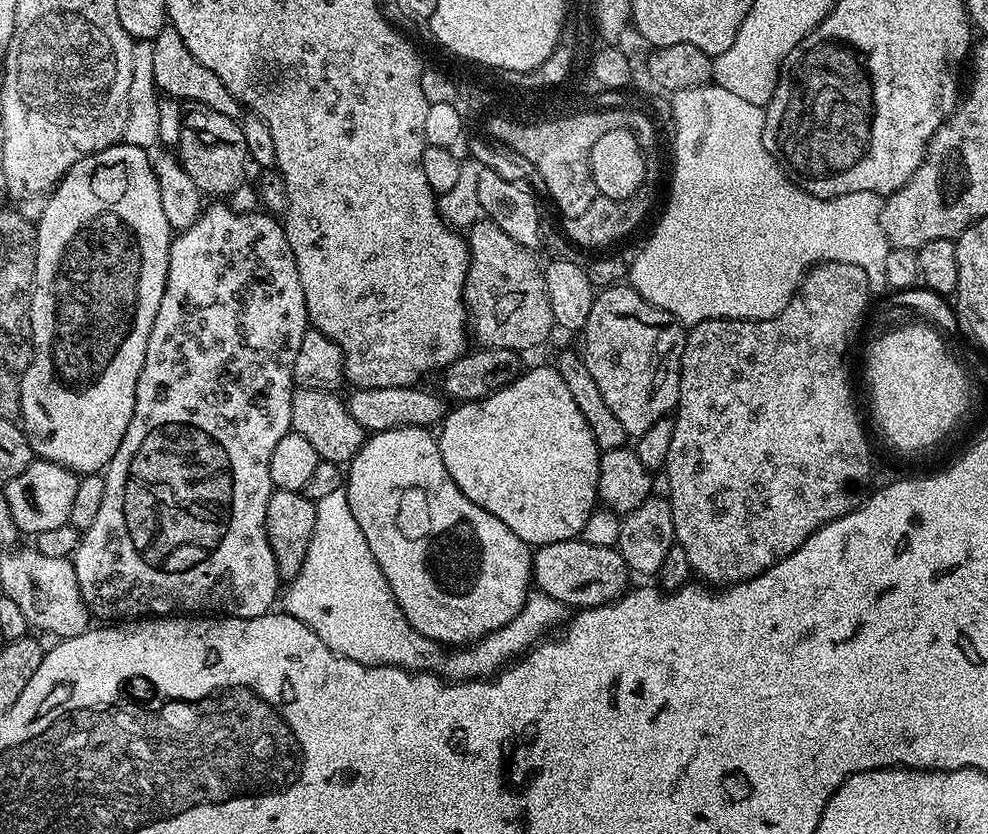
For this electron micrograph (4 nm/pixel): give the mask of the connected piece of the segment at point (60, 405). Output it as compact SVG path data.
M121 142L82 158L52 189L47 197L48 205L45 206L44 213L41 214L36 224L36 277L30 302L32 357L30 366L26 366L26 370L22 373L20 383L22 406L19 423L23 427L24 435L28 438L29 446L39 459L49 460L77 474L103 473L108 463L114 458L126 434L126 426L130 426L130 418L134 414L138 374L142 374L150 330L154 326L154 318L158 314L158 306L162 302L162 294L166 286L168 255L174 231L168 225L165 211L162 210L158 178L153 172L153 161L148 155L145 149Z

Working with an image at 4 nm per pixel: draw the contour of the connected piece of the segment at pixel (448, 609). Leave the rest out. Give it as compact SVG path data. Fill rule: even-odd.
M395 428L385 432L373 432L365 439L364 444L358 450L358 454L351 460L351 468L352 473L349 471L346 476L346 491L350 502L350 511L354 513L354 519L358 522L362 534L366 534L366 546L370 546L370 554L374 554L374 562L378 562L394 598L402 606L406 618L414 626L414 630L418 630L418 634L449 646L473 644L475 640L480 640L486 634L506 626L506 622L510 622L510 618L514 618L523 610L530 585L533 583L533 549L525 540L520 540L518 534L514 534L514 530L510 530L510 526L506 526L506 522L494 518L494 514L482 510L482 506L470 502L470 498L466 498L466 494L462 494L462 490L458 490L454 478L450 478L450 474L442 462L439 439L429 429Z

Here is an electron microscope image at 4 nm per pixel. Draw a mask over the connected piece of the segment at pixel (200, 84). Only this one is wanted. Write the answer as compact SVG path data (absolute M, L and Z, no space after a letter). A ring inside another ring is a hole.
M165 25L151 43L155 84L161 93L181 102L190 100L189 103L217 110L232 119L240 116L238 115L242 111L240 101L230 94L226 84L212 70L207 69L202 62L198 62L187 49L185 39L178 33L178 30L174 30L172 25Z

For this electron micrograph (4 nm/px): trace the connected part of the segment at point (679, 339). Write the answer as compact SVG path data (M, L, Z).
M617 282L611 287L602 288L597 291L594 298L594 306L590 306L590 318L586 318L586 326L582 333L582 339L584 339L582 355L586 362L586 370L590 370L590 378L594 378L594 383L597 384L598 390L606 402L606 406L610 406L610 411L618 417L618 422L622 422L622 430L626 430L629 437L635 438L646 434L646 430L650 430L650 426L654 426L654 422L658 422L663 416L669 415L680 400L680 359L682 358L682 350L684 349L685 335L685 325L675 320L670 314L666 314L666 310L662 310L658 306L646 302L646 298L642 298L642 294L638 294L627 283Z

